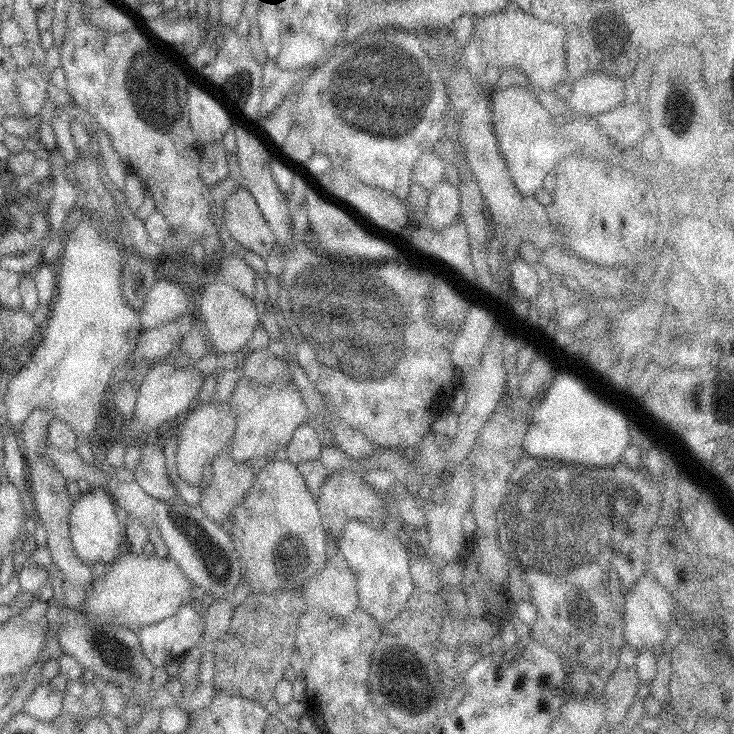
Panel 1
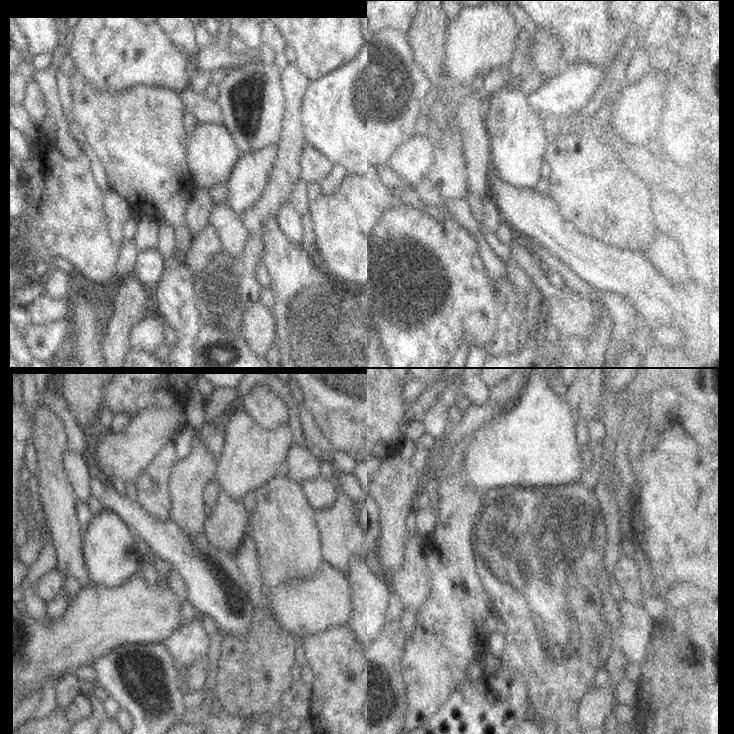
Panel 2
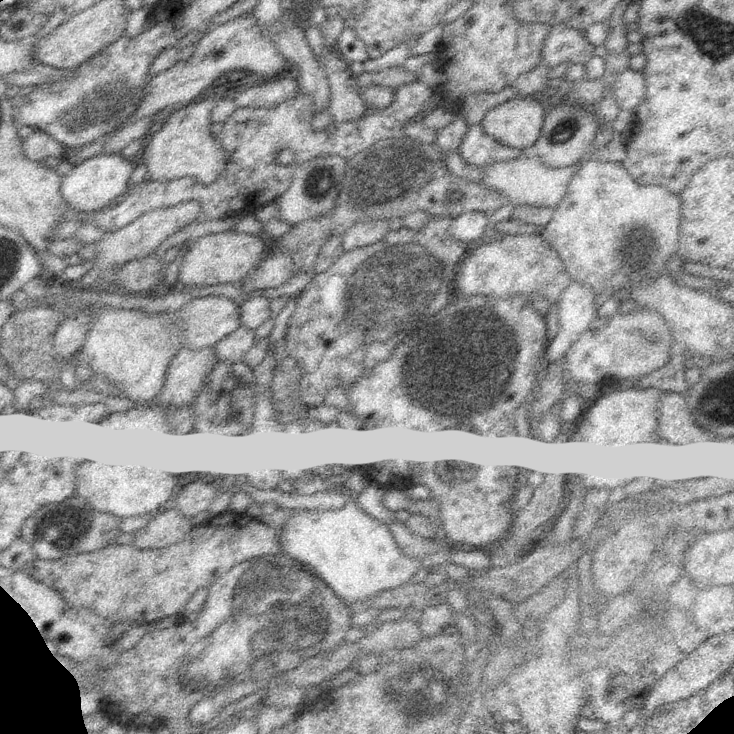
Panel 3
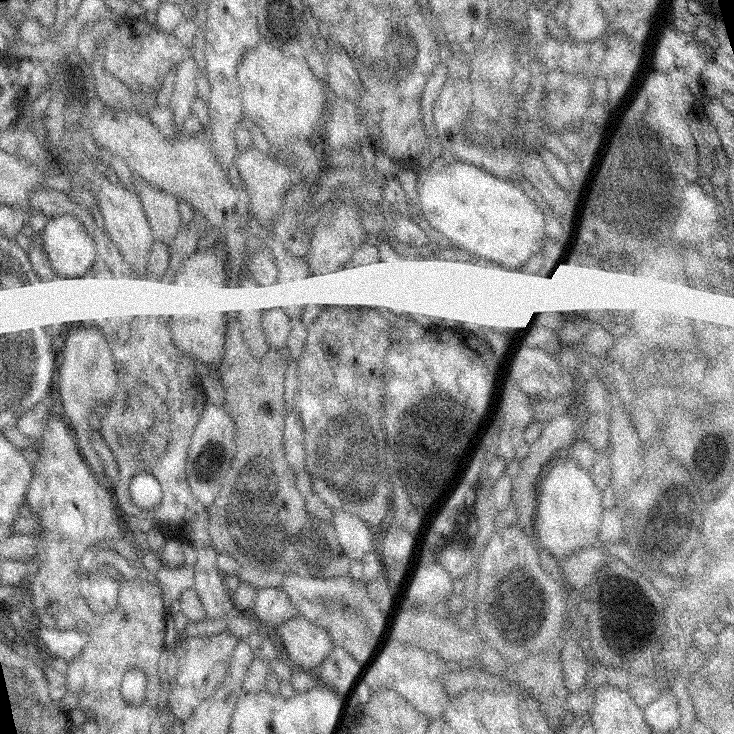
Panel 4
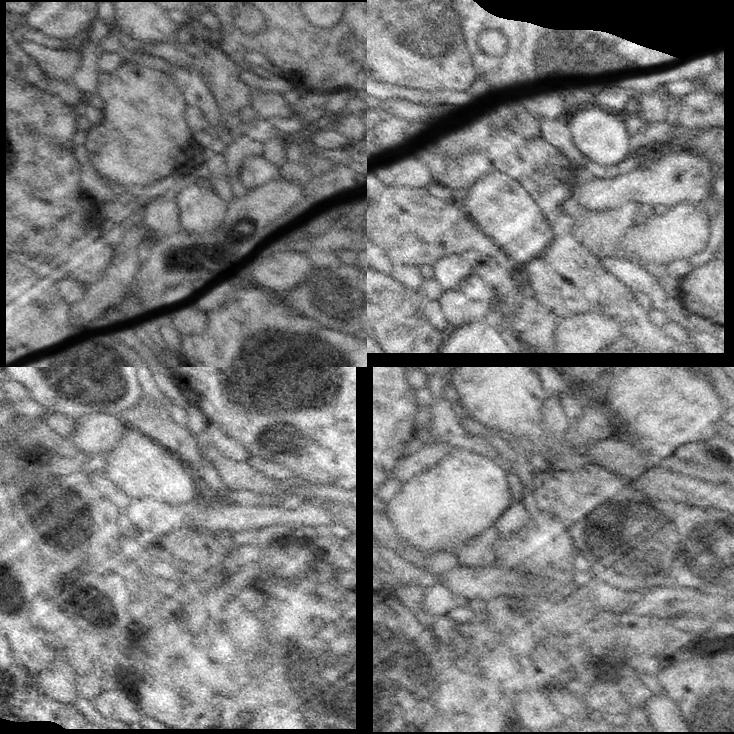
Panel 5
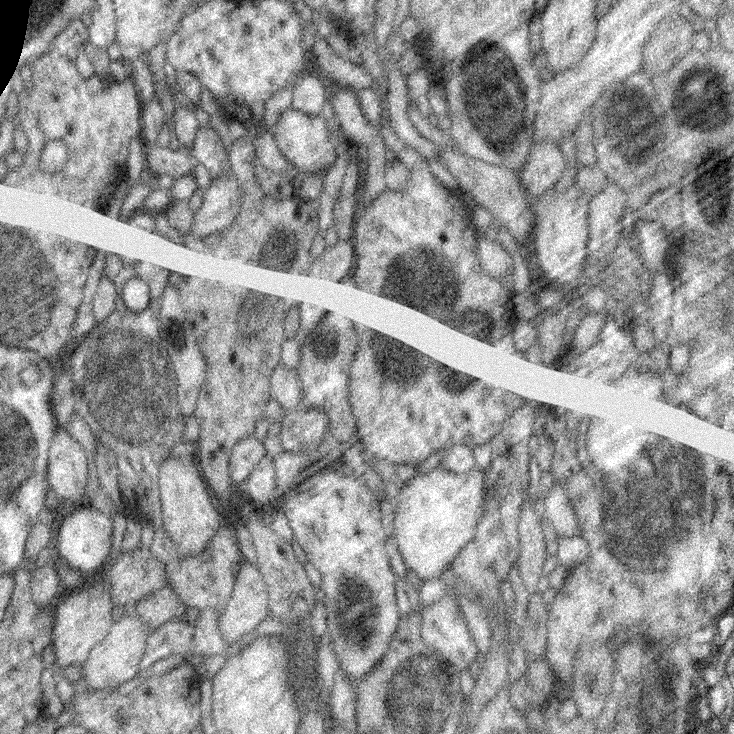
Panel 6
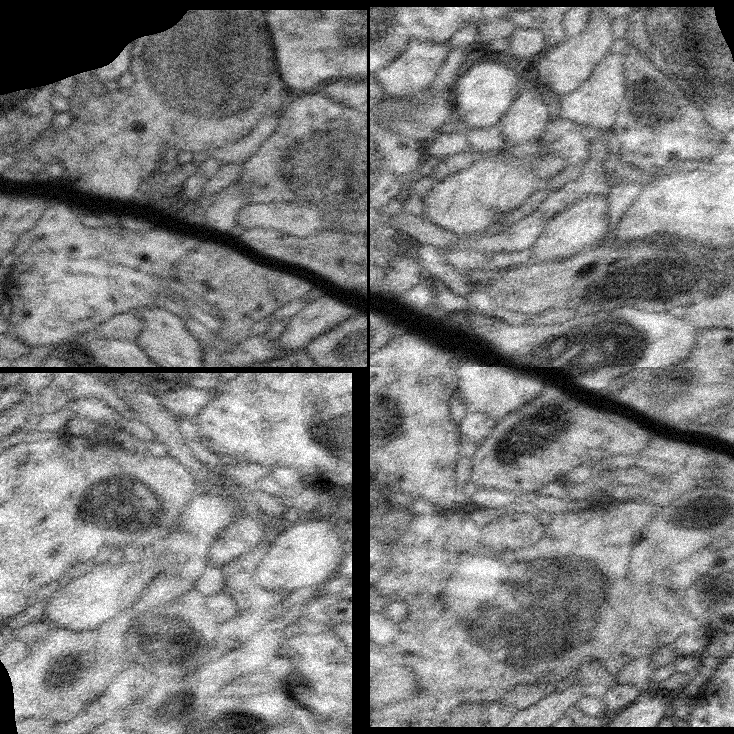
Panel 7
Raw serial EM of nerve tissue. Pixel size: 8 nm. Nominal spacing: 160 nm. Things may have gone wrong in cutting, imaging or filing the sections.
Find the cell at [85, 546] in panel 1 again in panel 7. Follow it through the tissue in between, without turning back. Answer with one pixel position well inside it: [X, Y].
[483, 95]

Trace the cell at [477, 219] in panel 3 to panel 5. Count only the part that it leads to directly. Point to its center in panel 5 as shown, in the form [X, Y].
[280, 271]

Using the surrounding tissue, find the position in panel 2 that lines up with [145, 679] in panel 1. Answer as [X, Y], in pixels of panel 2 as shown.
[154, 688]

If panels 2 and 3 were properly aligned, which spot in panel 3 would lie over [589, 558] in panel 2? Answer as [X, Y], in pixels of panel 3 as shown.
[288, 664]

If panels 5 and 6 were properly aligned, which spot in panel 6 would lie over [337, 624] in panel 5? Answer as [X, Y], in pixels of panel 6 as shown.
[616, 469]

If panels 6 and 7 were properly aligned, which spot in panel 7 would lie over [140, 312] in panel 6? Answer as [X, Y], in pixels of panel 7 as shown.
[256, 191]

